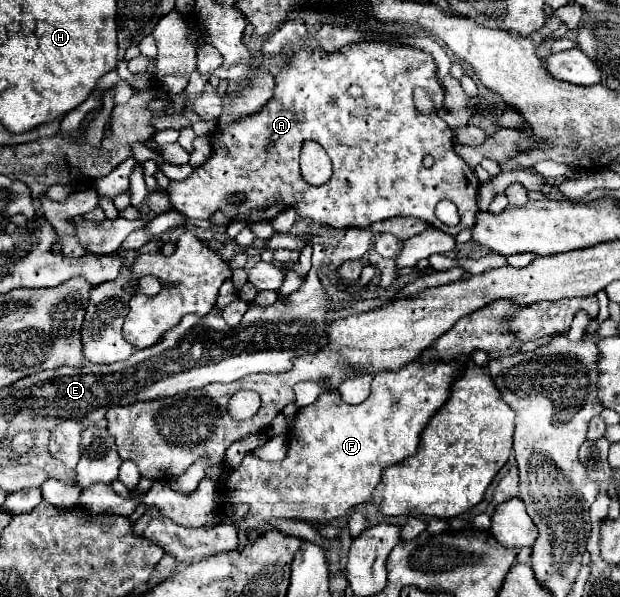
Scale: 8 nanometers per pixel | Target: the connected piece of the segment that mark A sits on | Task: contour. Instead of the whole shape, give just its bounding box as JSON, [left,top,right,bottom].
[167,41,479,237]

